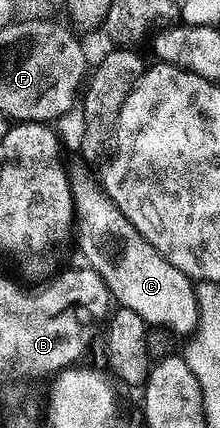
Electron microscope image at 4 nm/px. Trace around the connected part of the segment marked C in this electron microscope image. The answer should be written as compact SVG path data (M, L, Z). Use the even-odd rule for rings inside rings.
M74 158L73 161L70 159L67 164L75 213L75 244L81 247L85 255L84 263L101 275L109 288L110 297L120 307L135 310L135 314L139 314L139 318L143 318L150 326L167 327L178 337L188 337L197 327L197 290L194 281L183 274L183 270L175 270L175 266L171 266L171 262L167 262L167 258L163 258L163 254L159 254L151 242L143 239L137 227L118 210L100 179L95 172L93 176L89 168L92 168L90 161L80 158Z

